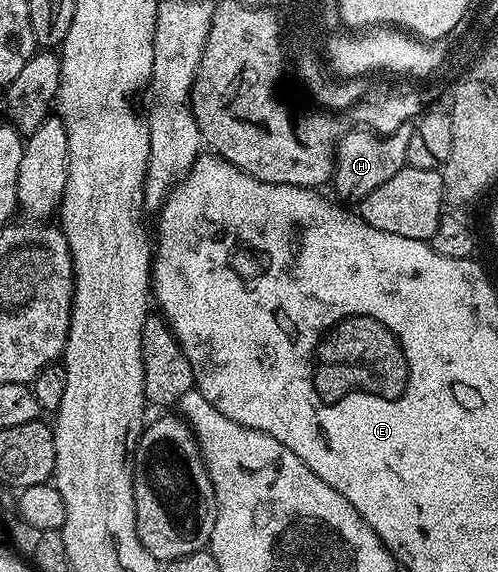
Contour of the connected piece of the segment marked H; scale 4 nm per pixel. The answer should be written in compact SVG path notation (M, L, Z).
M406 121L391 134L379 136L365 128L354 128L341 135L338 139L338 149L334 151L334 177L332 187L339 194L337 197L355 198L361 200L367 198L380 184L392 180L396 172L400 172L407 166L408 140L412 140L414 122Z

